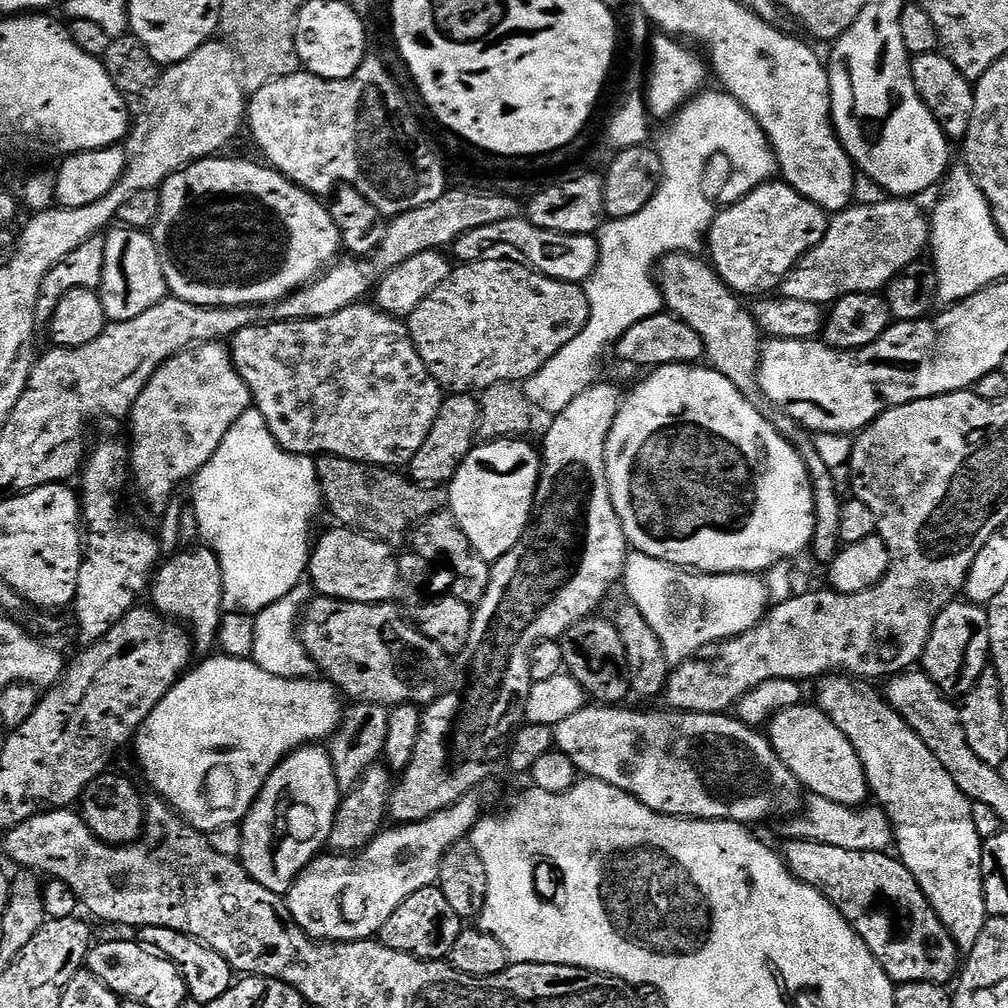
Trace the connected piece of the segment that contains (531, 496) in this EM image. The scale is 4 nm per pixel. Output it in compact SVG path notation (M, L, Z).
M524 438L489 441L473 447L452 477L447 485L447 507L480 559L499 562L528 528L536 502L536 485L540 483L542 456Z

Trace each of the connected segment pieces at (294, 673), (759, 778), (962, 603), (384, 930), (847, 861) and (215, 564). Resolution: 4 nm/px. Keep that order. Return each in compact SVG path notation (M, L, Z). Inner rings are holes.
M301 582L286 596L255 615L255 640L251 652L253 663L276 677L309 679L315 675L316 667L309 659L308 652L298 635L299 618L304 608L311 603L313 596L312 586L309 583Z
M586 706L578 710L578 714L570 714L560 724L555 725L555 747L565 752L576 763L577 769L585 777L601 780L626 794L630 794L638 802L642 802L650 810L661 812L664 816L683 816L685 818L699 818L702 820L733 820L736 824L752 826L755 820L768 820L779 812L792 814L797 811L796 795L802 792L800 783L794 778L794 774L778 758L778 754L772 748L767 735L755 727L748 727L732 714L719 712L681 712L679 710L663 710L664 712L631 712L628 706Z
M957 598L944 607L932 624L930 638L924 647L922 671L945 696L963 698L989 667L991 650L987 611L981 605Z
M438 886L426 889L420 889L417 893L410 894L408 898L397 910L387 919L386 924L382 926L378 933L380 943L390 946L390 950L399 952L409 952L419 960L443 960L451 954L451 948L454 946L462 931L462 921L458 914L450 907L450 902L446 902L446 894Z
M788 840L785 845L782 855L788 869L803 884L811 884L823 892L824 897L855 927L856 933L864 939L882 970L886 970L886 974L897 985L926 982L944 986L949 983L948 979L951 981L957 975L962 964L962 953L924 897L914 874L910 874L908 867L899 858L892 857L891 860L888 852L855 852L842 850L842 846L809 840Z
M207 546L199 547L193 552L180 552L168 561L165 559L151 581L150 596L152 592L151 603L161 617L183 625L197 653L211 653L218 644L217 636L224 612L223 578L219 559L212 549Z

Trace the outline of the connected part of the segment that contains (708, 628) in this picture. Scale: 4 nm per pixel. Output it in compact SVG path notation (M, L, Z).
M631 551L622 577L631 603L635 604L660 640L669 665L679 666L707 644L749 632L760 623L758 614L738 614L736 582L730 572L700 573Z

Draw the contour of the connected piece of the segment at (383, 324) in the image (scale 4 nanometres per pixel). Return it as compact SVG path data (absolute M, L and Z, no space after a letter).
M368 302L351 304L346 310L338 310L338 314L334 314L330 318L310 318L294 322L277 320L252 324L231 336L230 351L232 353L231 365L239 374L240 380L246 382L252 395L255 411L264 415L268 429L272 431L277 442L295 456L326 454L340 456L342 459L356 461L360 464L381 466L404 464L404 466L408 466L411 465L414 454L418 454L418 450L422 450L422 442L426 442L426 434L430 434L430 426L434 426L434 418L438 418L438 410L442 403L442 389L439 382L430 374L430 370L426 370L412 341L412 335L408 333L407 323L403 319L386 315L385 312Z

